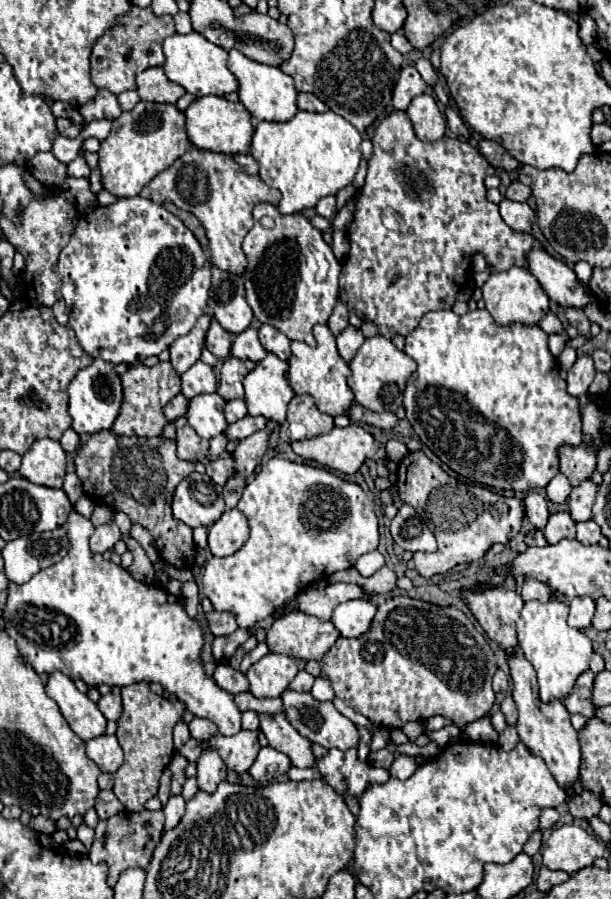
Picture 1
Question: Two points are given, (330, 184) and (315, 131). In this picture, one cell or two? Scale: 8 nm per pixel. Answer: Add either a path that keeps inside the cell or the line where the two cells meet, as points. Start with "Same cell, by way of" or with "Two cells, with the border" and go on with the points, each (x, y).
Same cell, by way of (319, 156)

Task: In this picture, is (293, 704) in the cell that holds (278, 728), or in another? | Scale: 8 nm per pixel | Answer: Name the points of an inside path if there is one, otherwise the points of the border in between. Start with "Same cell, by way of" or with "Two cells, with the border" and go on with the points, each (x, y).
Two cells, with the border (283, 712), (288, 722), (293, 726), (293, 729), (301, 737), (308, 738), (313, 743)

